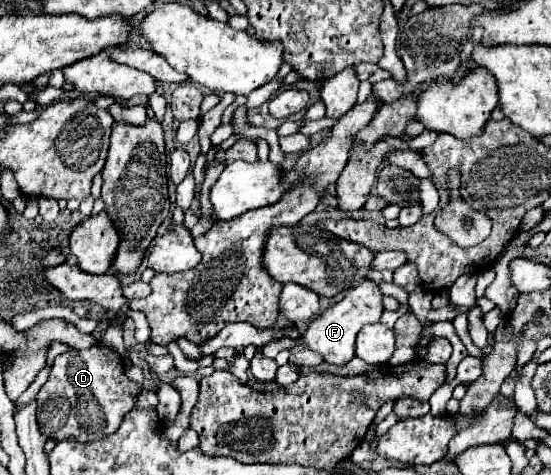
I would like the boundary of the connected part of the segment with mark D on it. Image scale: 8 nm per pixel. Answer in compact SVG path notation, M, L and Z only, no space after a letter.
M99 344L91 346L89 350L69 350L69 352L55 358L51 376L37 394L37 404L39 404L37 424L39 424L39 430L41 430L43 436L53 438L53 440L75 438L75 440L81 440L81 442L89 442L89 440L105 438L105 436L117 432L123 416L135 406L135 400L137 400L141 390L143 390L143 384L131 382L125 376L123 360L115 350L111 350L107 346L99 346Z

